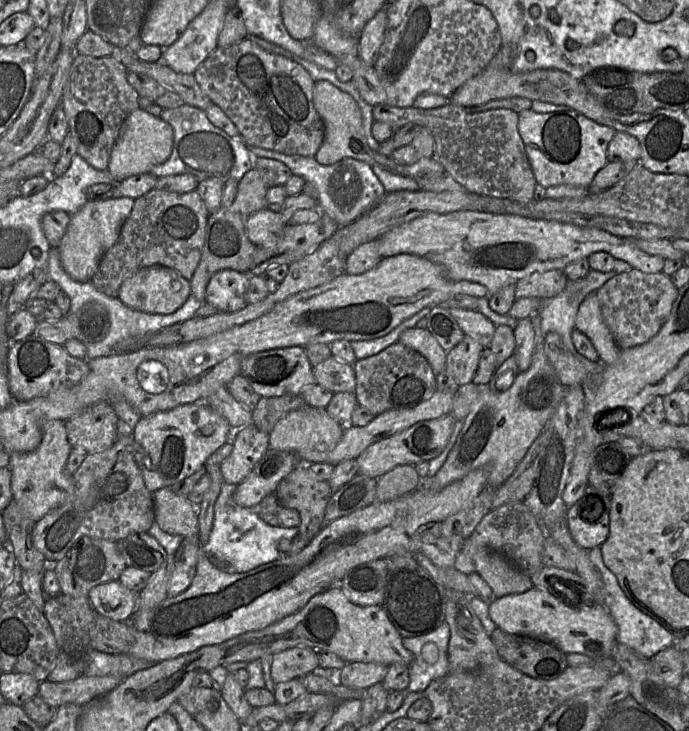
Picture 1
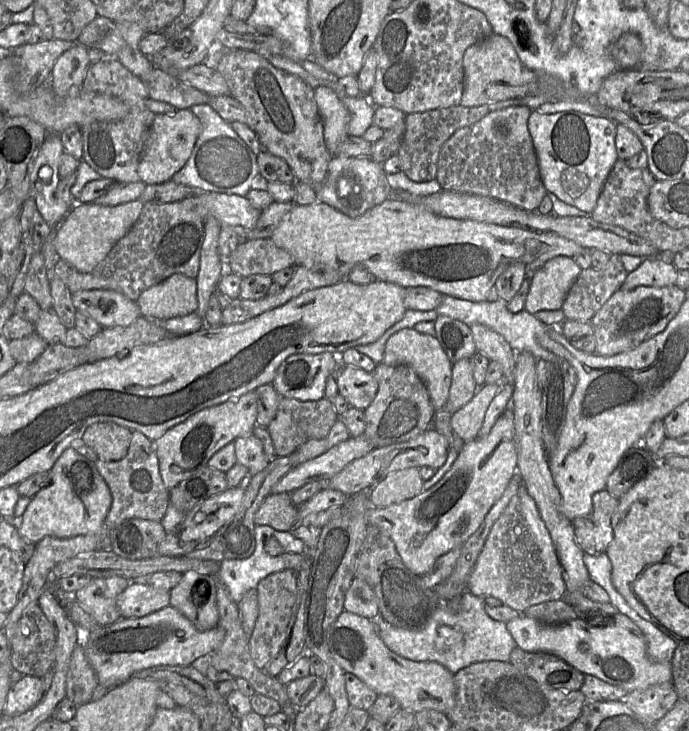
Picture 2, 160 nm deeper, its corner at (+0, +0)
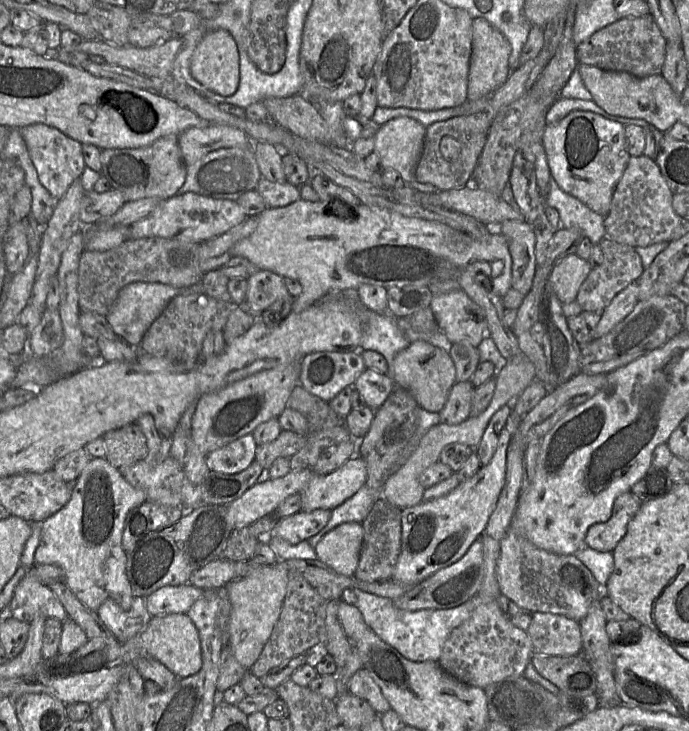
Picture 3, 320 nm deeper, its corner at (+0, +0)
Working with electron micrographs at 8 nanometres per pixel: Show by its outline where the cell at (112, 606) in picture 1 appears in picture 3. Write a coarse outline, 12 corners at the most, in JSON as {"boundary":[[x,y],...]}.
{"boundary":[[190,584],[145,597],[152,617],[186,614],[204,594]]}

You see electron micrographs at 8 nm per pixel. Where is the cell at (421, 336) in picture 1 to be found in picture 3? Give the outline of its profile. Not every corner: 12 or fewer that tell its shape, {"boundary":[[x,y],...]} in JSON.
{"boundary":[[411,342],[393,362],[394,383],[439,413],[456,382],[448,352]]}

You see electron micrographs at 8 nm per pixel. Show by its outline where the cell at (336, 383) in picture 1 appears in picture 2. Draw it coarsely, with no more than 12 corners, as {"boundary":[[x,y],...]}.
{"boundary":[[342,365],[338,393],[363,411],[378,390],[372,373]]}

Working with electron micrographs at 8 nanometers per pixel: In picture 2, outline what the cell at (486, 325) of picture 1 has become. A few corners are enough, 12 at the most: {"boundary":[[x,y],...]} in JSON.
{"boundary":[[469,326],[477,352],[514,386],[516,352],[486,326]]}

